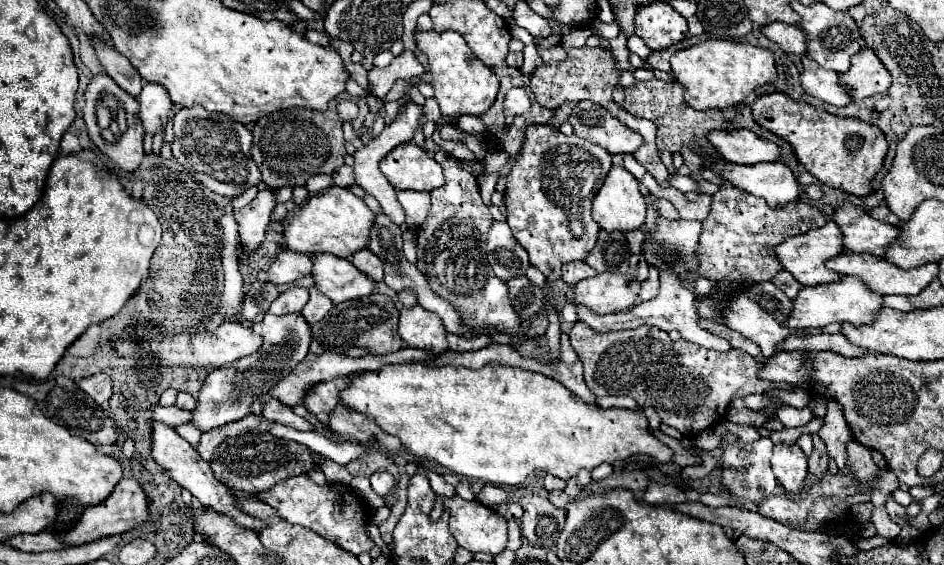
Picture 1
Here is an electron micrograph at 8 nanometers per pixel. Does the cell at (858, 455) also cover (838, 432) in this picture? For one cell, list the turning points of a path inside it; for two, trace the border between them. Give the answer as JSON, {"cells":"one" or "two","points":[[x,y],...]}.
{"cells":"two","points":[[853,439],[847,445],[846,454],[849,467],[853,471],[854,476]]}

